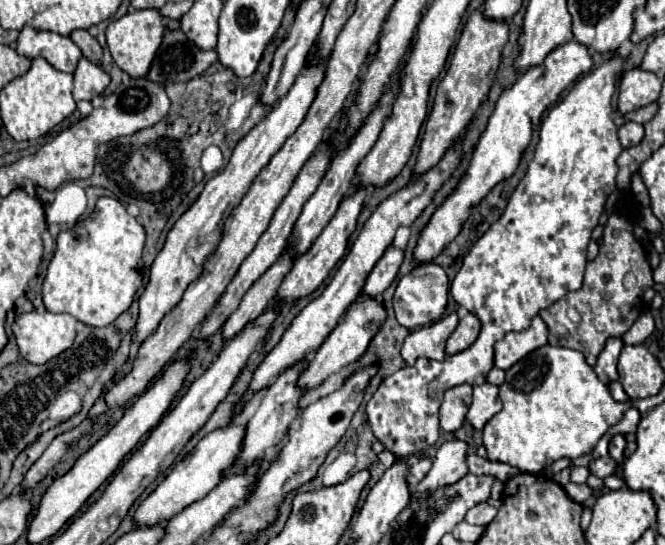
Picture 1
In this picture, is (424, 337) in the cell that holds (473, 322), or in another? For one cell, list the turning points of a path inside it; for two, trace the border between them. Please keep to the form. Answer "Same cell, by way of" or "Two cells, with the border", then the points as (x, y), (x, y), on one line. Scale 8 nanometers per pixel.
Two cells, with the border (446, 355), (445, 348), (447, 340), (449, 339), (449, 336), (455, 331), (455, 328), (457, 328), (460, 320), (460, 314)

